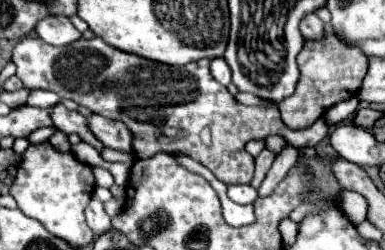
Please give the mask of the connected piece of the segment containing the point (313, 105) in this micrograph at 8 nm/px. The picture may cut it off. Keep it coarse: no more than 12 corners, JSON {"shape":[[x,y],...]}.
{"shape":[[330,25],[298,55],[300,83],[278,103],[310,127],[352,99],[368,71],[360,47]]}

